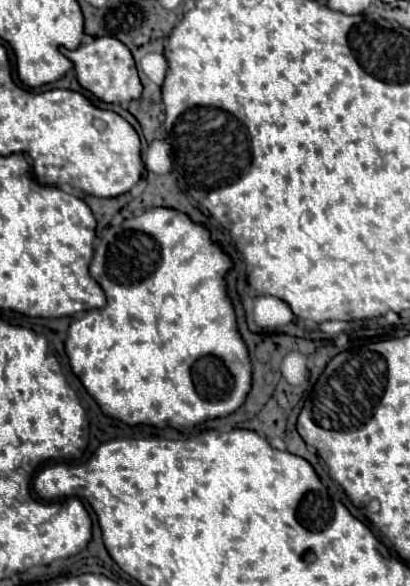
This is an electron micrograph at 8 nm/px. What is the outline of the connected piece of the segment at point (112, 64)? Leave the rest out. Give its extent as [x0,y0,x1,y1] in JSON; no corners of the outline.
[60,37,142,103]

